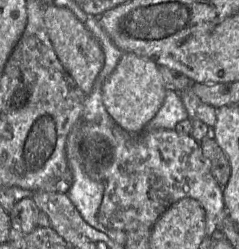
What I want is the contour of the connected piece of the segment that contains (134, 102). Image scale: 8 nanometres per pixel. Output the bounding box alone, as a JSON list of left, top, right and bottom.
[102,53,165,134]

